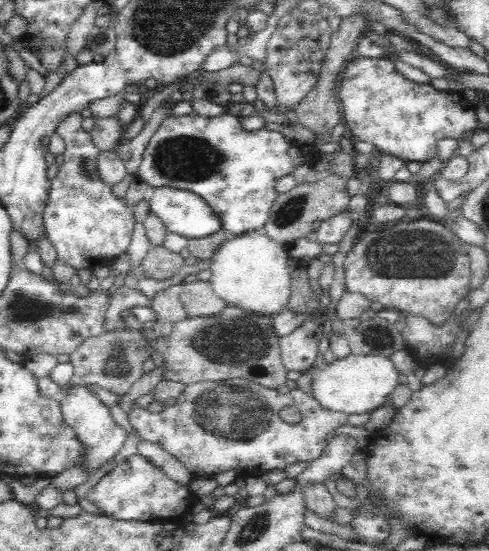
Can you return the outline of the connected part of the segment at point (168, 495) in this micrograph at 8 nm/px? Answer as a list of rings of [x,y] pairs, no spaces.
[[[139,453],[132,454],[103,476],[92,486],[86,499],[112,518],[140,522],[156,521],[161,524],[168,520],[177,521],[184,513],[190,511],[194,502],[188,489],[168,479],[159,467]]]

